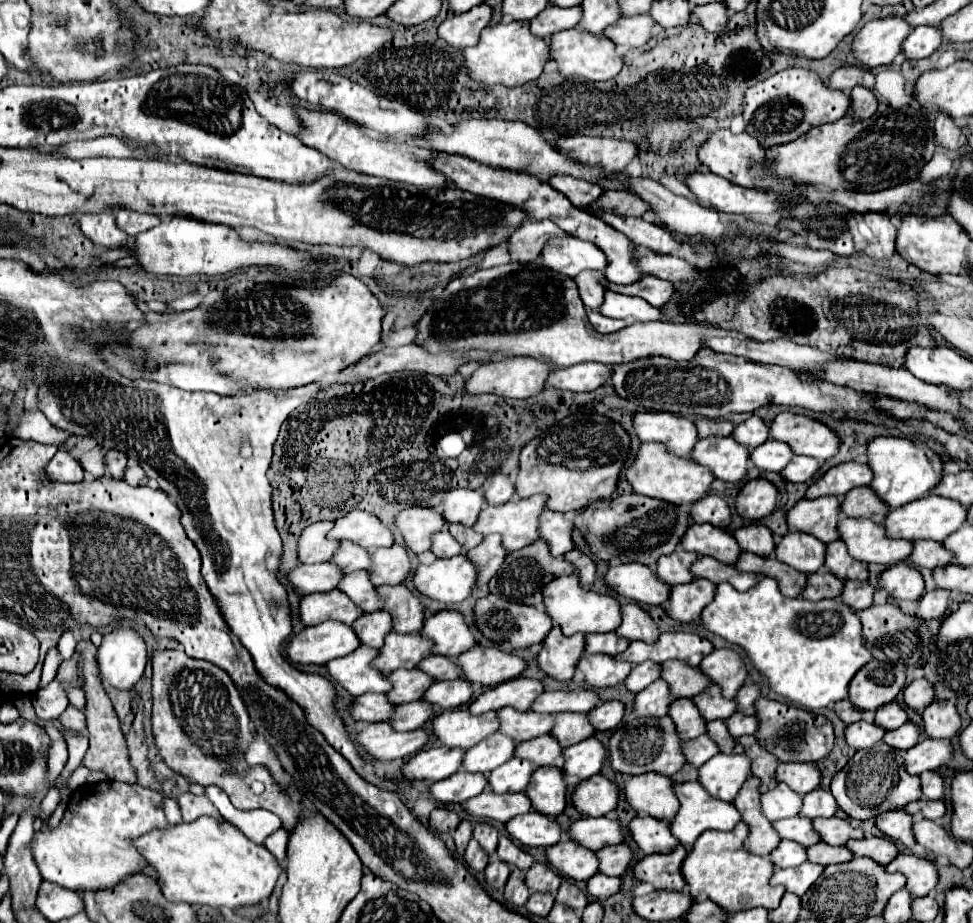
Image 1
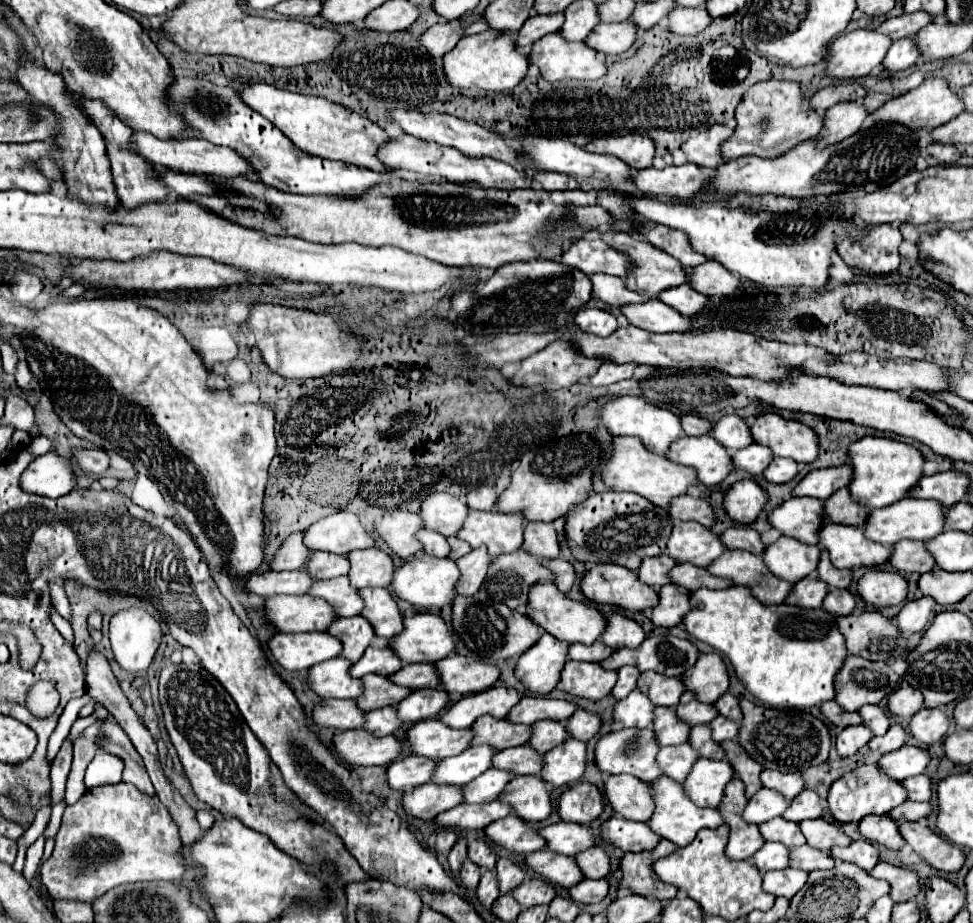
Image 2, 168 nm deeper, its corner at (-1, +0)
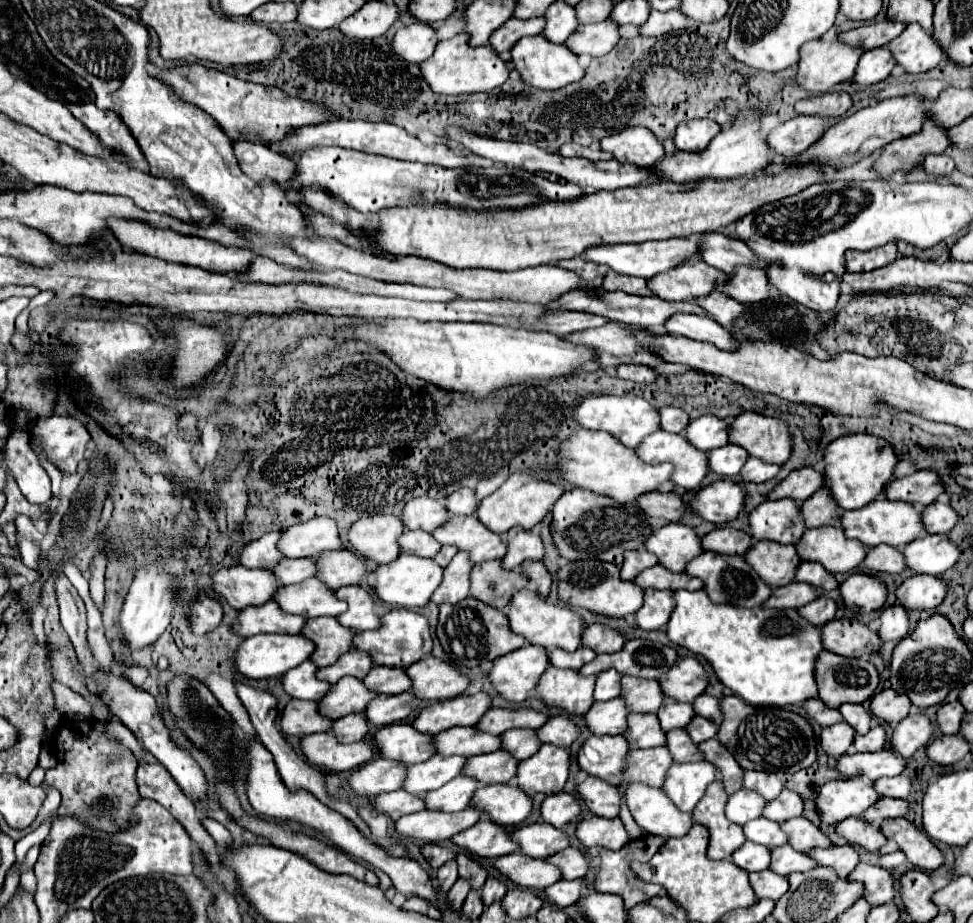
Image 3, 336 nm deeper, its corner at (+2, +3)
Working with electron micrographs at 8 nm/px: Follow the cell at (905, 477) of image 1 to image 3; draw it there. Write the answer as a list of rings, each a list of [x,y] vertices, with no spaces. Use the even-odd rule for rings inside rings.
[[[845,435],[845,439],[835,439],[833,443],[829,443],[829,447],[825,447],[825,487],[829,489],[833,501],[841,507],[841,509],[861,509],[867,503],[871,503],[877,495],[883,493],[885,483],[891,481],[893,477],[893,467],[897,465],[897,457],[891,449],[891,445],[885,439],[877,439],[873,435]]]

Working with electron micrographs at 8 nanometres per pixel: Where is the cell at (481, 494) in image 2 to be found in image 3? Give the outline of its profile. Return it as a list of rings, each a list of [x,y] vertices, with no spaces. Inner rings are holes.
[[[461,487],[457,491],[453,491],[447,501],[445,501],[445,507],[449,513],[453,515],[473,515],[477,511],[477,499],[475,499],[475,493],[467,487]]]

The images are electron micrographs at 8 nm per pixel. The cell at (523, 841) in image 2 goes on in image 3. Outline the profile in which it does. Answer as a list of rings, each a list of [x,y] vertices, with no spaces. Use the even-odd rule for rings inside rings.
[[[481,817],[473,827],[453,835],[449,841],[465,849],[469,855],[481,859],[509,855],[519,849],[519,845],[511,841],[509,833],[501,829],[497,823],[493,823],[489,817]]]

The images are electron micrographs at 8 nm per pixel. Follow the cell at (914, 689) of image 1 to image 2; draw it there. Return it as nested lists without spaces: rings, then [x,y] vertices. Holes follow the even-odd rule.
[[[902,686],[894,694],[888,696],[888,710],[894,716],[910,718],[912,714],[916,714],[924,706],[922,702],[924,702],[924,696],[920,694],[920,690],[910,688],[910,686]]]

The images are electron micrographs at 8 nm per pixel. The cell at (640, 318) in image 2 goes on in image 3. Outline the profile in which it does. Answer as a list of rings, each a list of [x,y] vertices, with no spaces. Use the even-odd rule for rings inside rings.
[[[677,313],[669,319],[669,323],[665,323],[665,329],[673,335],[683,335],[697,341],[709,341],[719,349],[733,349],[739,345],[739,341],[733,337],[731,331],[723,329],[715,319],[703,315]]]

